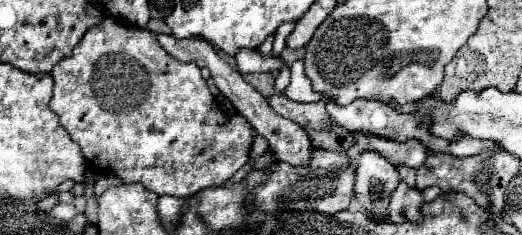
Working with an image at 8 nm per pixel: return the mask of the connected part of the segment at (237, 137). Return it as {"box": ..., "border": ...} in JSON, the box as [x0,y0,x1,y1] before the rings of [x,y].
{"box":[50,17,252,197],"border":[[[104,17],[102,19],[102,23],[98,25],[98,27],[90,27],[90,31],[86,31],[86,35],[82,37],[82,43],[78,43],[76,47],[74,47],[74,51],[72,51],[72,55],[70,57],[66,57],[66,59],[62,59],[62,63],[58,63],[56,67],[54,67],[54,71],[52,71],[52,77],[54,77],[54,97],[52,97],[52,103],[50,103],[50,107],[52,107],[52,111],[54,113],[58,113],[58,117],[60,117],[60,123],[62,123],[62,127],[66,127],[66,131],[70,133],[70,137],[74,139],[74,141],[78,141],[78,145],[82,147],[82,153],[84,153],[84,157],[86,157],[86,161],[88,161],[88,165],[92,165],[92,167],[96,167],[96,169],[102,169],[104,173],[112,173],[112,175],[116,175],[116,177],[120,177],[124,183],[142,183],[146,189],[150,189],[150,191],[154,191],[156,195],[174,195],[174,197],[190,197],[190,195],[194,195],[194,193],[198,193],[198,191],[202,191],[202,189],[206,189],[206,187],[218,187],[218,185],[222,185],[226,179],[230,179],[246,161],[248,161],[248,155],[250,155],[250,147],[252,147],[252,127],[250,127],[250,123],[242,117],[242,115],[234,115],[234,117],[226,117],[220,109],[218,109],[218,105],[216,105],[216,101],[214,101],[214,97],[212,97],[212,93],[210,93],[210,89],[208,89],[208,85],[206,85],[206,79],[200,75],[200,67],[198,65],[194,65],[194,63],[182,63],[182,61],[178,61],[178,59],[174,59],[172,55],[166,55],[166,51],[162,51],[162,47],[160,47],[160,43],[158,43],[158,39],[156,39],[156,33],[152,33],[150,29],[142,29],[142,27],[136,27],[136,25],[130,25],[128,21],[124,21],[124,19],[116,19],[116,17]]]}

